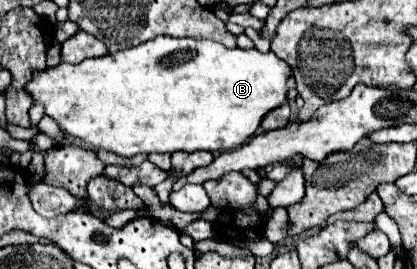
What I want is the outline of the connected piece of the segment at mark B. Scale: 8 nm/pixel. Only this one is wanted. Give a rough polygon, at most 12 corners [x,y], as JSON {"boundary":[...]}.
{"boundary":[[158,36],[34,72],[120,156],[230,152],[286,102],[274,52]]}

